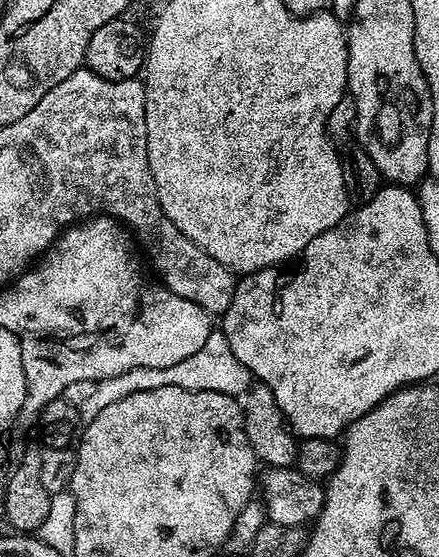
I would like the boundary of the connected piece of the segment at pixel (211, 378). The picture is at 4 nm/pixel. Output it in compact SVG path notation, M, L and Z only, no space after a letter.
M214 328L210 336L206 336L206 344L194 352L194 356L186 356L186 360L178 360L178 364L170 364L170 368L134 368L130 372L122 372L113 378L102 378L96 383L94 393L86 399L86 404L79 406L81 419L85 423L94 420L102 408L110 404L118 404L118 400L126 400L139 390L153 390L163 386L177 386L187 390L197 390L198 392L222 392L226 396L239 399L248 393L248 387L253 385L252 374L244 367L242 360L230 352L230 344L226 340L224 331Z

